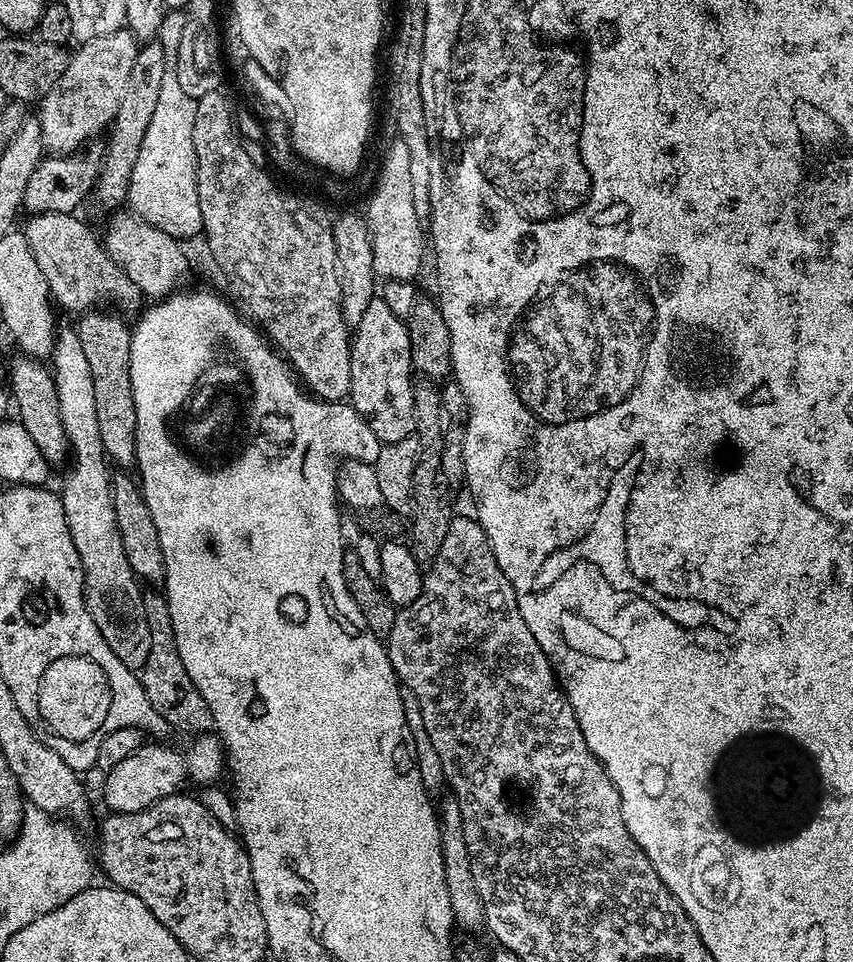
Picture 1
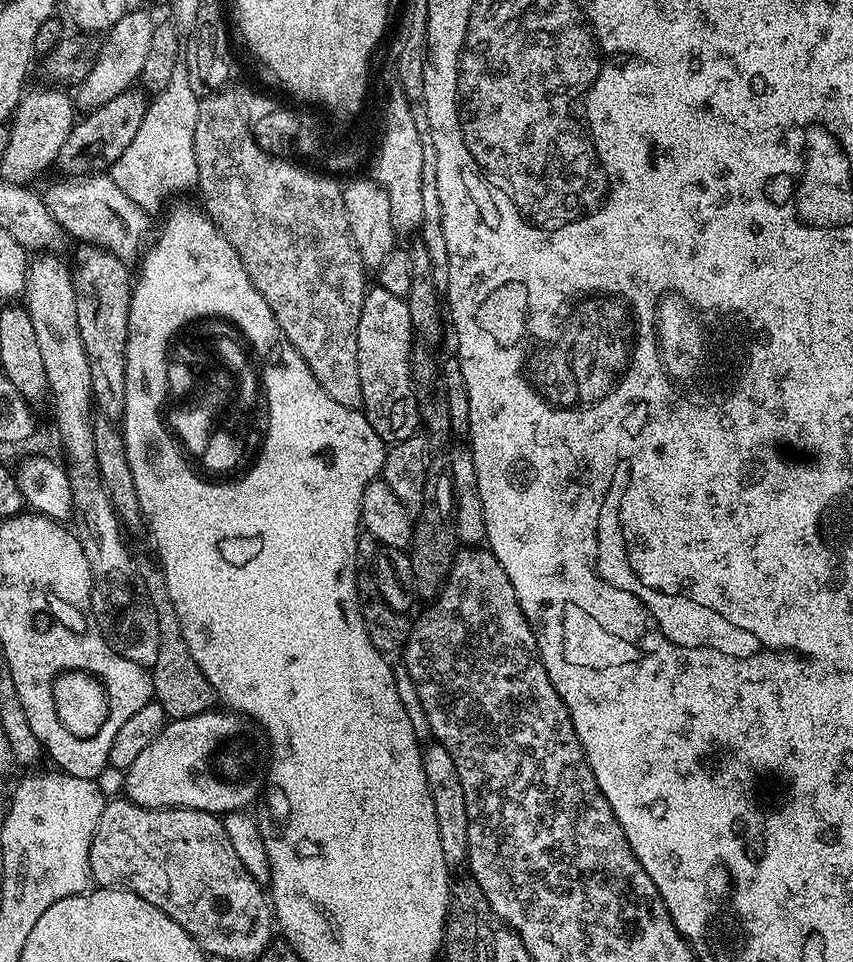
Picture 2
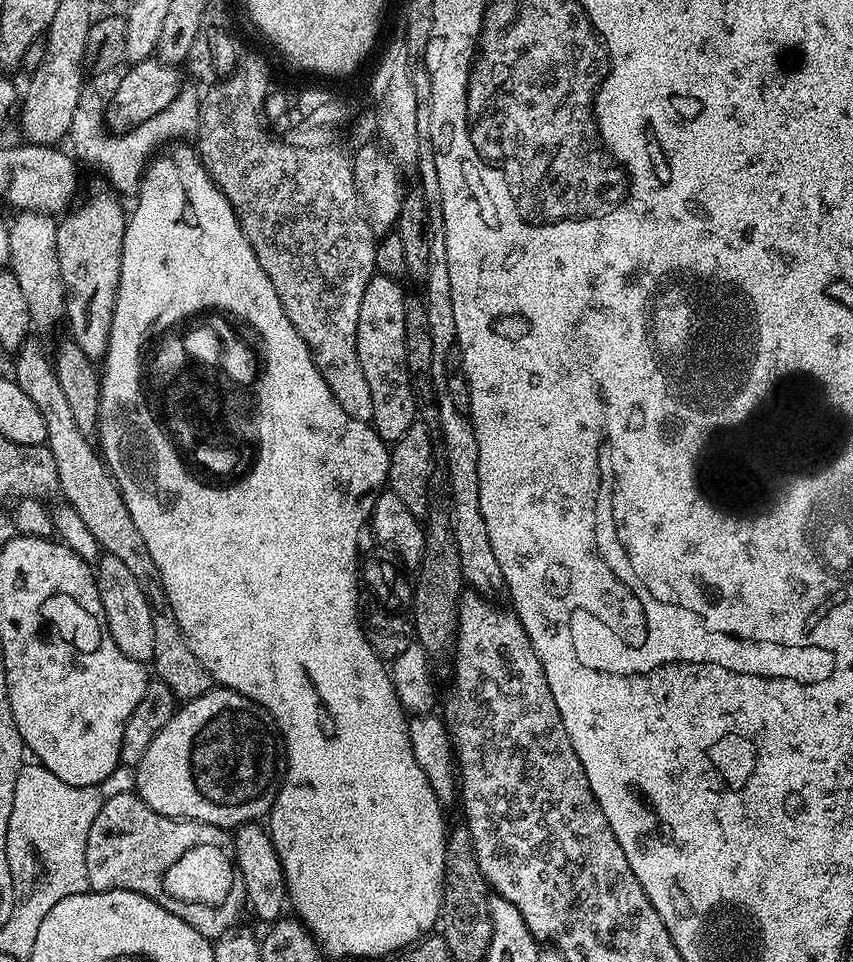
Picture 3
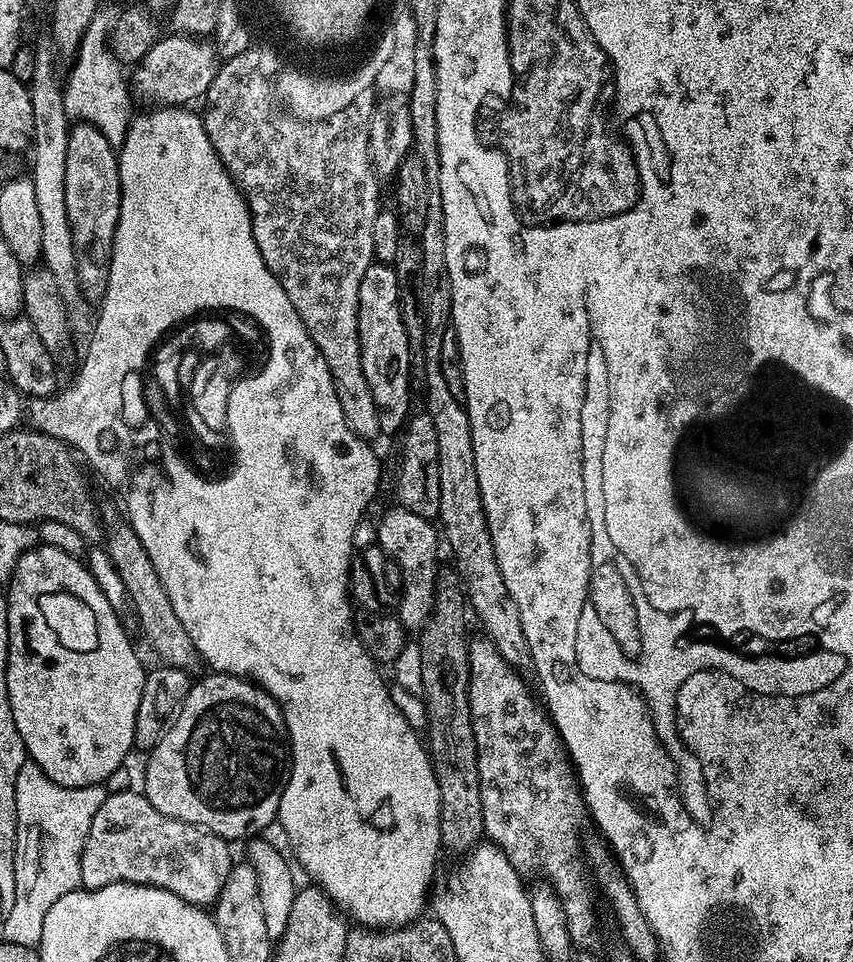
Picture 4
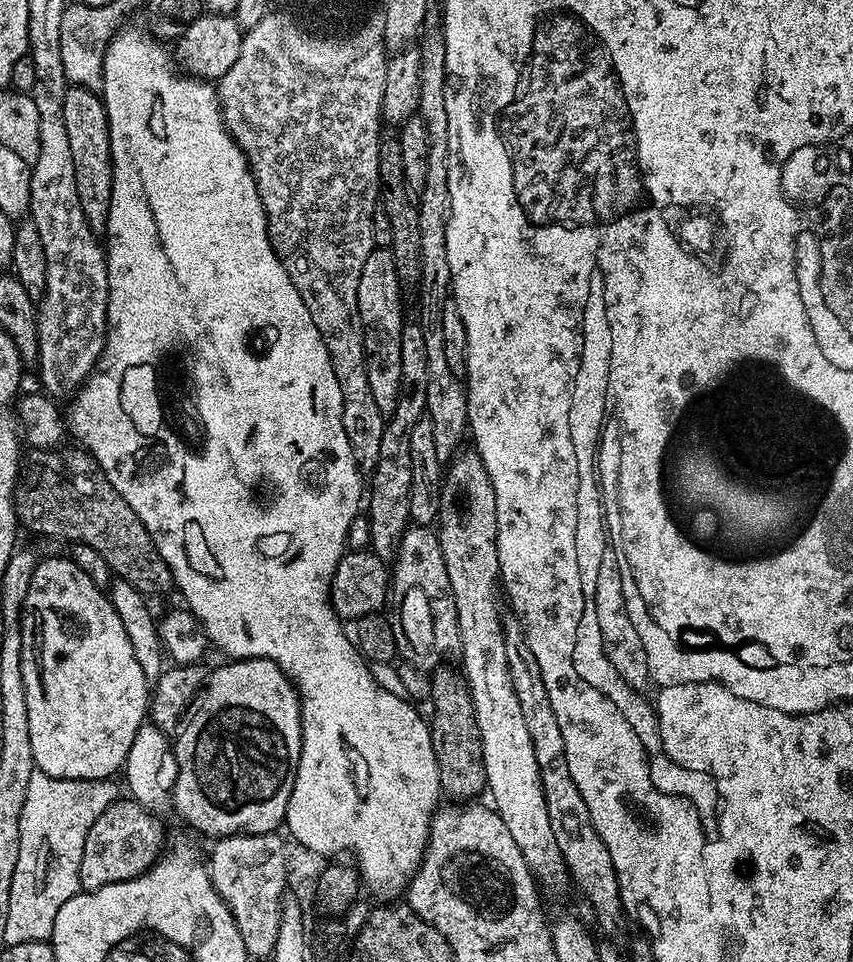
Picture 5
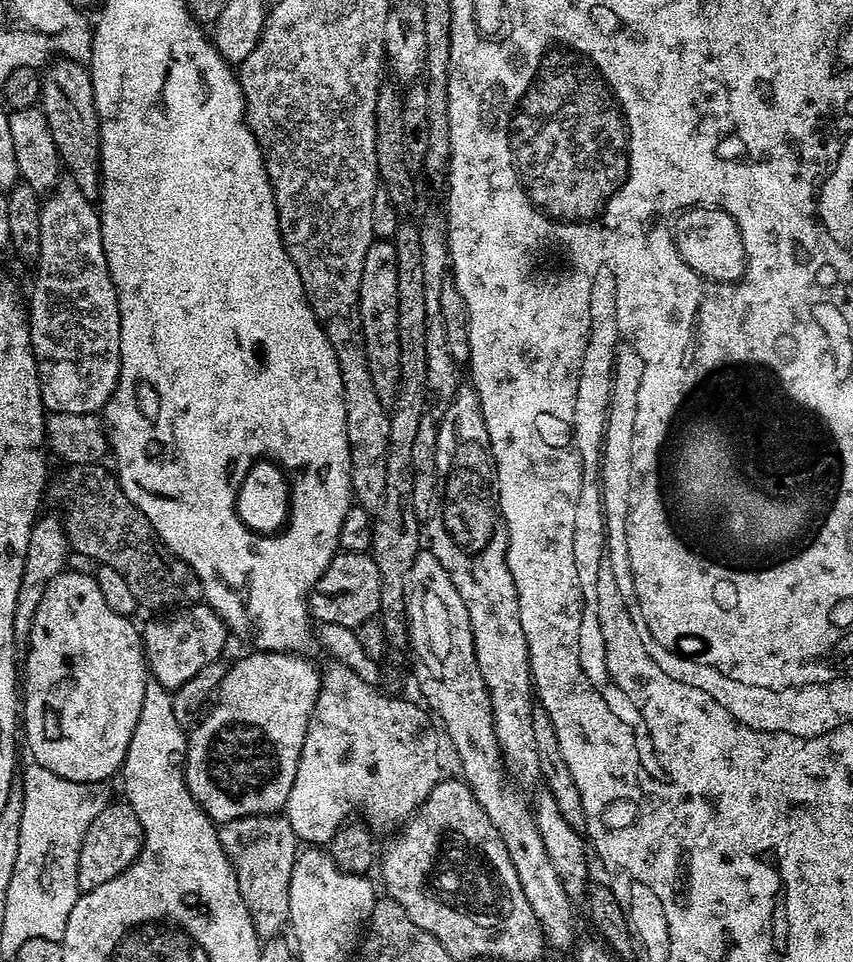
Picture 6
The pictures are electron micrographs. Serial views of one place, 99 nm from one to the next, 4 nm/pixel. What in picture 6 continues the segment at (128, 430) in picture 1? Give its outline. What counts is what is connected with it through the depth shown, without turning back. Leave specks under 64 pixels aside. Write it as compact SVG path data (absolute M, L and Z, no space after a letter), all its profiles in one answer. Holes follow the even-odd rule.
M53 59L42 72L39 107L44 110L54 146L60 152L60 163L67 175L88 200L99 201L100 119L94 106L91 71L79 60Z

